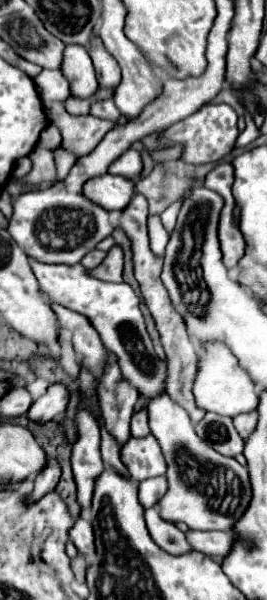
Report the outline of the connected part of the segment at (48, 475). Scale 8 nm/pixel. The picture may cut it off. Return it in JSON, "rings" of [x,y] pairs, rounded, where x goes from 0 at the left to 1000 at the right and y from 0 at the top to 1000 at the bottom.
{"rings":[[[176,773],[169,783],[146,787],[146,793],[131,797],[131,810],[124,810],[124,820],[109,827],[109,833],[139,833],[154,827],[169,827],[176,820],[191,820],[213,803],[221,803],[221,793],[228,793],[228,777],[221,773]]]}

